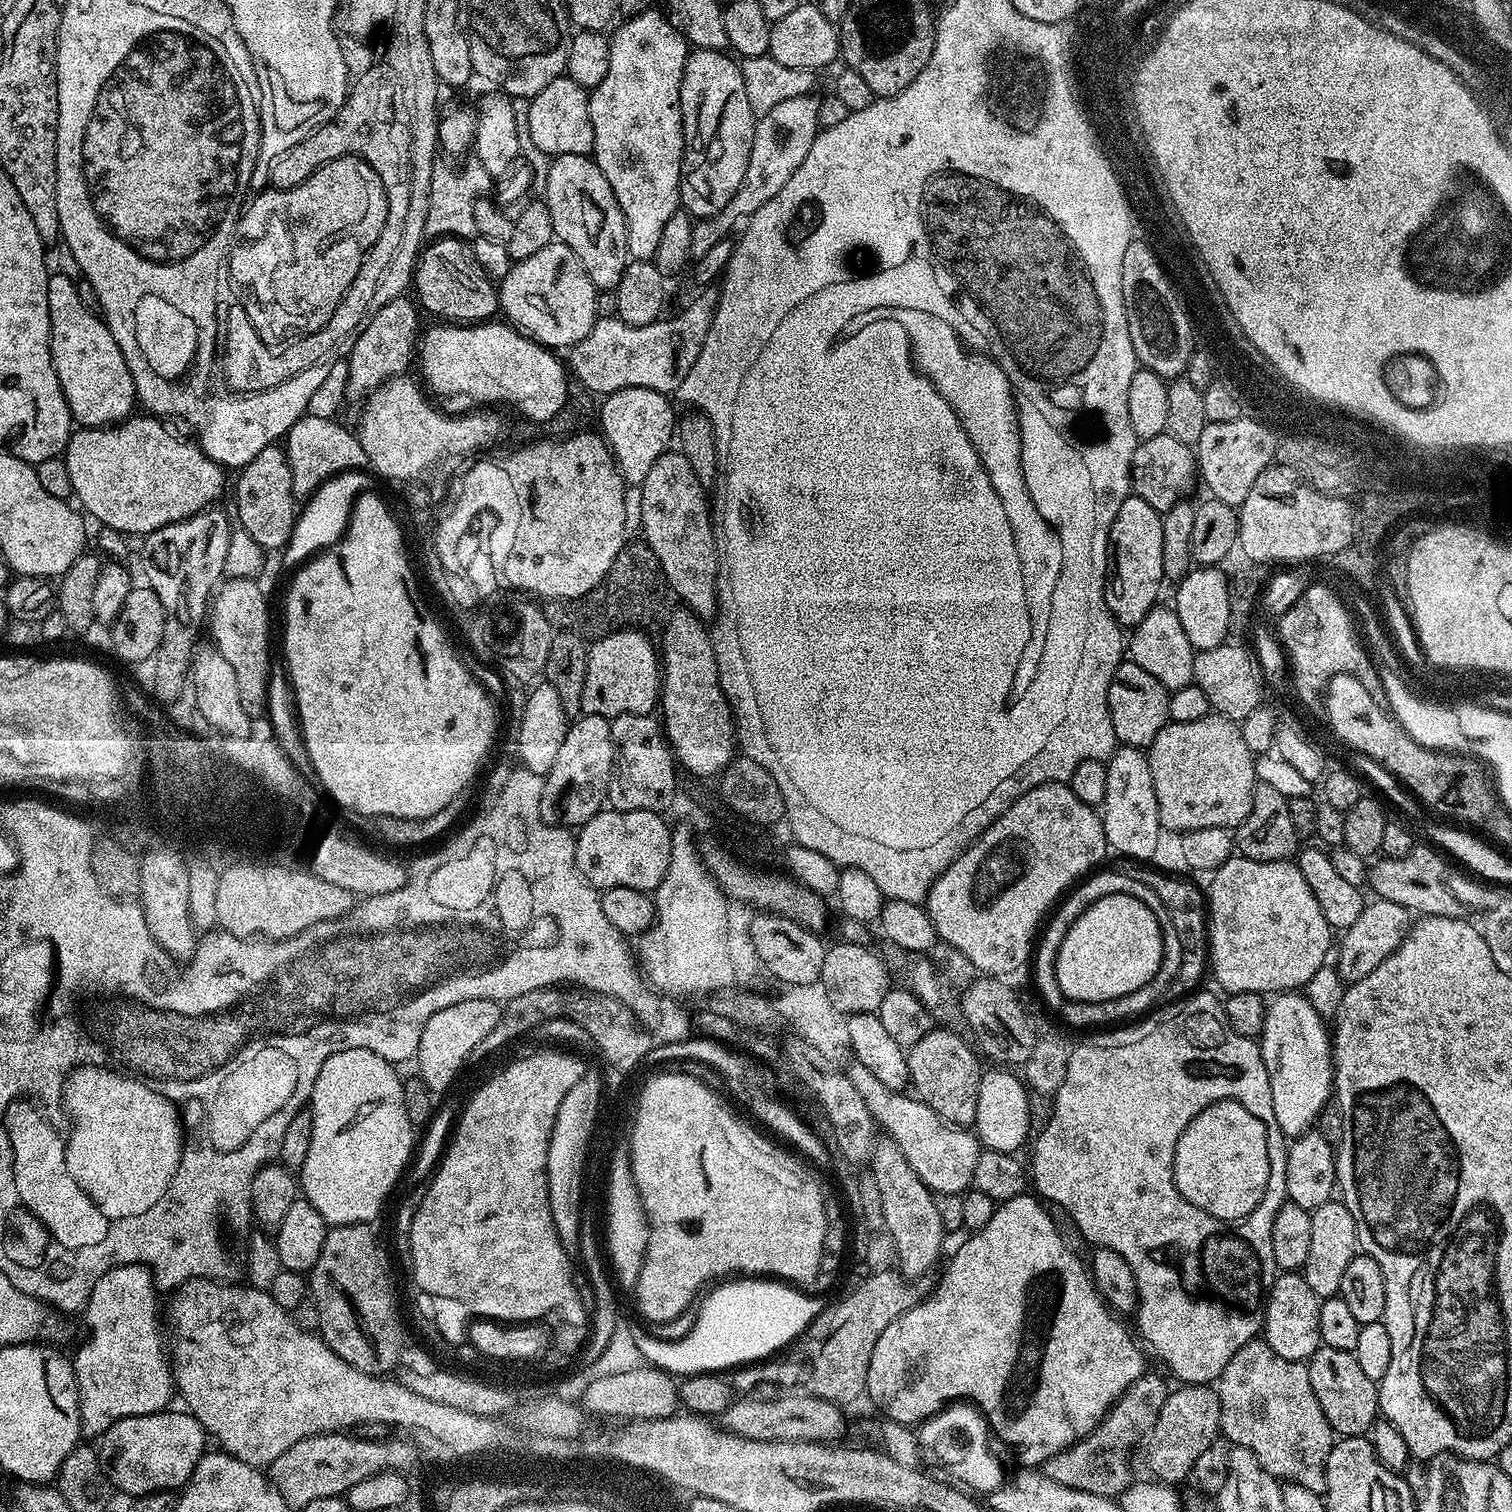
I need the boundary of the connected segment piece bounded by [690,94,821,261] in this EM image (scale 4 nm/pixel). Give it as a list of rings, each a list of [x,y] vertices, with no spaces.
[[[815,95],[799,96],[790,98],[787,102],[782,102],[770,110],[770,114],[759,117],[754,130],[754,146],[750,146],[750,162],[746,162],[746,178],[742,178],[742,186],[722,206],[722,210],[713,216],[706,216],[697,219],[692,226],[692,238],[690,240],[690,254],[693,261],[702,258],[710,246],[714,246],[719,240],[729,237],[732,228],[739,229],[758,210],[790,182],[790,177],[794,175],[794,170],[802,166],[810,146],[814,146],[814,138],[820,131],[818,122],[818,106],[820,100]]]

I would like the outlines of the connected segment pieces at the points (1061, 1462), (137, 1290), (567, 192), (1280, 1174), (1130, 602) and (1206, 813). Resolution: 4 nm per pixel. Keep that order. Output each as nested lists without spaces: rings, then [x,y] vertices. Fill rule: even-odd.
[[[1152,1370],[1129,1386],[1116,1399],[1111,1410],[1100,1420],[1100,1425],[1093,1432],[1086,1434],[1078,1442],[1074,1442],[1066,1450],[1054,1454],[1042,1466],[1042,1471],[1054,1482],[1062,1482],[1062,1486],[1070,1486],[1074,1490],[1086,1490],[1090,1494],[1102,1494],[1113,1498],[1128,1489],[1133,1483],[1132,1451],[1136,1443],[1143,1441],[1151,1433],[1158,1422],[1158,1414],[1166,1402],[1170,1385]]]
[[[123,1264],[111,1268],[94,1286],[88,1303],[82,1309],[84,1324],[88,1327],[88,1337],[84,1345],[71,1357],[72,1369],[78,1386],[80,1403],[80,1434],[84,1438],[99,1438],[114,1422],[131,1416],[149,1416],[163,1412],[174,1400],[174,1381],[170,1352],[166,1347],[166,1332],[162,1327],[162,1300],[156,1277],[151,1268],[144,1264]]]
[[[578,154],[555,157],[549,166],[542,199],[550,210],[550,222],[554,222],[555,239],[574,250],[578,262],[582,262],[582,270],[586,270],[596,289],[615,290],[630,262],[626,222],[622,206],[618,206],[618,198],[614,198],[614,190],[595,159]]]
[[[1197,991],[1195,994],[1189,995],[1188,1000],[1184,1005],[1181,1006],[1177,1012],[1172,1012],[1169,1014],[1165,1020],[1156,1020],[1153,1024],[1144,1024],[1141,1028],[1128,1028],[1132,1026],[1124,1026],[1120,1029],[1121,1032],[1116,1032],[1112,1036],[1112,1040],[1108,1040],[1105,1044],[1080,1044],[1077,1048],[1073,1047],[1068,1053],[1068,1065],[1066,1066],[1066,1078],[1062,1078],[1062,1086],[1056,1091],[1055,1097],[1052,1102],[1052,1117],[1050,1122],[1046,1122],[1046,1130],[1035,1133],[1034,1140],[1036,1140],[1036,1145],[1032,1148],[1032,1168],[1030,1164],[1030,1180],[1036,1183],[1035,1191],[1039,1193],[1041,1197],[1048,1204],[1057,1204],[1062,1206],[1066,1210],[1066,1214],[1070,1214],[1070,1218],[1074,1218],[1074,1222],[1078,1226],[1078,1230],[1082,1230],[1082,1234],[1088,1239],[1089,1245],[1095,1246],[1096,1248],[1109,1248],[1114,1250],[1122,1258],[1126,1258],[1126,1262],[1130,1266],[1130,1270],[1134,1274],[1136,1279],[1136,1295],[1138,1297],[1138,1303],[1136,1305],[1136,1311],[1134,1313],[1134,1319],[1136,1319],[1135,1331],[1138,1333],[1140,1331],[1139,1339],[1152,1347],[1152,1352],[1173,1372],[1174,1375],[1180,1379],[1179,1383],[1181,1385],[1185,1384],[1207,1384],[1211,1385],[1213,1382],[1219,1381],[1222,1370],[1230,1362],[1230,1358],[1234,1358],[1234,1354],[1238,1354],[1238,1350],[1242,1350],[1242,1346],[1246,1346],[1251,1340],[1257,1339],[1261,1335],[1264,1326],[1264,1306],[1268,1299],[1268,1294],[1272,1290],[1272,1284],[1275,1282],[1278,1275],[1278,1269],[1276,1263],[1274,1262],[1274,1218],[1278,1218],[1278,1210],[1285,1204],[1288,1200],[1287,1194],[1287,1158],[1289,1150],[1289,1141],[1284,1135],[1284,1131],[1278,1126],[1278,1118],[1274,1118],[1274,1098],[1270,1094],[1270,1074],[1266,1074],[1266,1062],[1262,1058],[1260,1053],[1260,1045],[1251,1036],[1243,1036],[1238,1034],[1230,1026],[1230,1022],[1226,1018],[1224,1013],[1224,1005],[1222,1003],[1221,997],[1216,997],[1212,992],[1200,992]],[[1219,1100],[1233,1100],[1238,1102],[1242,1106],[1246,1106],[1246,1110],[1250,1110],[1250,1114],[1254,1114],[1254,1118],[1258,1118],[1268,1127],[1268,1157],[1270,1158],[1270,1182],[1266,1186],[1266,1194],[1262,1198],[1262,1202],[1258,1202],[1256,1209],[1249,1214],[1246,1219],[1238,1220],[1235,1222],[1229,1222],[1226,1220],[1219,1220],[1214,1218],[1210,1214],[1206,1214],[1202,1210],[1198,1210],[1198,1206],[1194,1206],[1190,1202],[1186,1202],[1186,1198],[1182,1198],[1182,1194],[1178,1194],[1176,1189],[1176,1183],[1174,1182],[1174,1174],[1172,1173],[1172,1163],[1174,1162],[1174,1150],[1178,1146],[1178,1138],[1182,1134],[1182,1130],[1186,1130],[1186,1126],[1190,1123],[1193,1118],[1197,1116],[1202,1110],[1206,1110],[1206,1106],[1210,1106],[1214,1102]]]
[[[1130,494],[1118,506],[1114,522],[1108,535],[1108,574],[1104,589],[1104,601],[1112,611],[1113,618],[1122,626],[1134,626],[1146,618],[1149,610],[1157,607],[1156,595],[1160,592],[1160,583],[1166,577],[1162,570],[1162,516],[1142,502],[1135,494]]]
[[[1210,714],[1206,718],[1198,718],[1198,722],[1178,722],[1177,724],[1169,722],[1164,725],[1162,730],[1158,730],[1158,738],[1154,738],[1154,742],[1146,749],[1146,755],[1150,762],[1150,774],[1154,778],[1154,794],[1158,798],[1160,822],[1167,831],[1169,828],[1170,831],[1176,832],[1175,834],[1183,834],[1190,830],[1206,830],[1206,826],[1235,830],[1244,821],[1246,814],[1250,814],[1252,795],[1258,783],[1255,772],[1257,757],[1250,750],[1250,746],[1246,746],[1245,740],[1242,739],[1242,730],[1237,721],[1219,714]]]

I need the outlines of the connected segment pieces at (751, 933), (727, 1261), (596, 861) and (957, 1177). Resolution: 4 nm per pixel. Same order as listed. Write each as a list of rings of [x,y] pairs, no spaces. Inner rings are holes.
[[[760,912],[752,920],[752,925],[748,928],[748,936],[752,939],[752,948],[756,951],[758,959],[764,963],[764,968],[776,980],[781,980],[786,986],[795,984],[808,984],[819,981],[822,974],[822,962],[826,944],[820,941],[821,937],[808,928],[803,928],[798,922],[794,922],[785,916],[779,916],[773,912]]]
[[[661,1071],[659,1075],[660,1076],[652,1074],[648,1076],[650,1080],[648,1084],[648,1093],[646,1093],[646,1099],[642,1101],[642,1106],[640,1107],[638,1144],[636,1145],[636,1147],[634,1147],[634,1149],[631,1150],[632,1178],[637,1184],[638,1194],[641,1196],[642,1206],[645,1208],[645,1214],[648,1216],[649,1226],[648,1265],[645,1266],[646,1274],[644,1276],[640,1276],[634,1289],[634,1295],[636,1295],[636,1304],[638,1307],[640,1307],[641,1314],[645,1316],[645,1318],[643,1317],[643,1319],[645,1321],[653,1320],[653,1322],[656,1324],[668,1324],[671,1322],[671,1320],[678,1319],[679,1316],[682,1315],[683,1312],[691,1306],[692,1299],[694,1299],[694,1304],[694,1301],[697,1299],[696,1291],[698,1291],[699,1288],[707,1282],[707,1280],[712,1280],[715,1278],[715,1276],[724,1276],[727,1274],[727,1272],[736,1272],[732,1274],[763,1274],[765,1277],[779,1278],[781,1281],[784,1282],[791,1282],[793,1278],[795,1278],[795,1276],[808,1276],[808,1268],[812,1266],[812,1260],[816,1258],[816,1248],[818,1248],[818,1246],[821,1246],[820,1244],[816,1244],[816,1234],[821,1234],[820,1232],[816,1232],[816,1228],[826,1228],[827,1222],[827,1214],[825,1214],[823,1210],[823,1200],[825,1193],[822,1191],[822,1189],[820,1190],[819,1182],[811,1176],[811,1174],[813,1175],[813,1173],[810,1171],[809,1165],[805,1163],[805,1161],[801,1159],[799,1155],[793,1154],[791,1151],[789,1151],[787,1147],[781,1146],[779,1143],[773,1142],[771,1139],[769,1139],[769,1137],[765,1135],[765,1133],[761,1131],[759,1127],[756,1127],[756,1129],[751,1128],[751,1126],[748,1124],[743,1124],[743,1122],[740,1121],[739,1118],[736,1117],[735,1114],[732,1113],[731,1110],[728,1109],[722,1101],[720,1101],[723,1099],[721,1099],[721,1097],[717,1095],[717,1093],[706,1090],[706,1086],[702,1086],[702,1082],[698,1082],[697,1080],[695,1080],[694,1078],[690,1078],[686,1074],[678,1074],[677,1072]]]
[[[650,810],[597,812],[576,836],[576,865],[584,879],[597,890],[626,886],[652,894],[670,861],[672,828],[664,819],[661,813]]]
[[[858,1063],[858,1084],[866,1094],[862,1102],[870,1110],[872,1119],[887,1135],[898,1142],[904,1151],[906,1162],[922,1178],[926,1187],[941,1197],[963,1194],[972,1188],[974,1166],[978,1162],[982,1145],[975,1135],[968,1130],[957,1130],[944,1123],[937,1112],[932,1112],[915,1095],[884,1087],[874,1074],[864,1072],[864,1066]],[[868,1096],[868,1098],[863,1098]],[[941,1192],[941,1193],[940,1193]]]

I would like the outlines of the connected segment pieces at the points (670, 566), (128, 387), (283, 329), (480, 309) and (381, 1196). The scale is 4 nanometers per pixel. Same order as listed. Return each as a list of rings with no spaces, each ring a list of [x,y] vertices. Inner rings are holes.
[[[669,450],[661,454],[658,462],[650,466],[650,474],[638,485],[640,492],[640,528],[644,531],[643,543],[654,550],[658,558],[664,581],[668,583],[671,595],[681,600],[683,607],[701,618],[715,617],[718,611],[716,599],[716,576],[719,574],[718,549],[714,531],[714,516],[710,511],[710,496],[698,482],[693,467],[680,450]]]
[[[49,275],[46,302],[50,306],[52,365],[58,374],[58,382],[64,391],[73,421],[80,428],[106,428],[128,419],[133,415],[135,408],[132,407],[137,407],[138,404],[135,378],[130,374],[130,366],[126,366],[126,358],[122,356],[122,350],[118,350],[118,342],[114,342],[114,334],[110,334],[108,325],[95,311],[92,313],[88,309],[88,304],[80,297],[75,282],[68,276]]]
[[[340,156],[326,162],[293,188],[264,190],[253,200],[251,197],[235,228],[226,257],[226,272],[236,281],[239,303],[243,304],[265,346],[283,346],[300,340],[330,322],[364,257],[378,234],[382,234],[387,213],[386,190],[376,170],[358,156]]]
[[[459,237],[435,239],[421,251],[413,276],[413,289],[418,292],[419,305],[442,320],[482,322],[499,311],[499,293],[495,283],[478,266],[471,245]]]
[[[355,1048],[354,1050],[342,1050],[338,1054],[330,1054],[330,1058],[326,1058],[326,1062],[322,1062],[322,1070],[318,1070],[318,1078],[314,1082],[312,1087],[312,1094],[310,1097],[310,1111],[312,1114],[312,1121],[314,1122],[314,1130],[312,1131],[312,1141],[310,1142],[310,1154],[306,1154],[306,1162],[300,1169],[298,1169],[298,1184],[302,1189],[303,1199],[306,1199],[310,1202],[310,1206],[314,1206],[314,1210],[318,1210],[318,1214],[322,1214],[322,1218],[328,1225],[335,1226],[338,1224],[367,1224],[369,1222],[375,1221],[375,1216],[379,1214],[380,1207],[384,1204],[384,1199],[392,1192],[392,1187],[396,1184],[396,1179],[404,1172],[404,1167],[406,1169],[409,1167],[410,1161],[414,1156],[414,1144],[412,1148],[412,1132],[414,1132],[414,1126],[410,1122],[410,1118],[406,1118],[406,1098],[404,1097],[404,1080],[402,1076],[399,1076],[397,1069],[389,1062],[386,1058],[382,1058],[378,1054],[374,1054],[370,1050],[365,1048]]]

